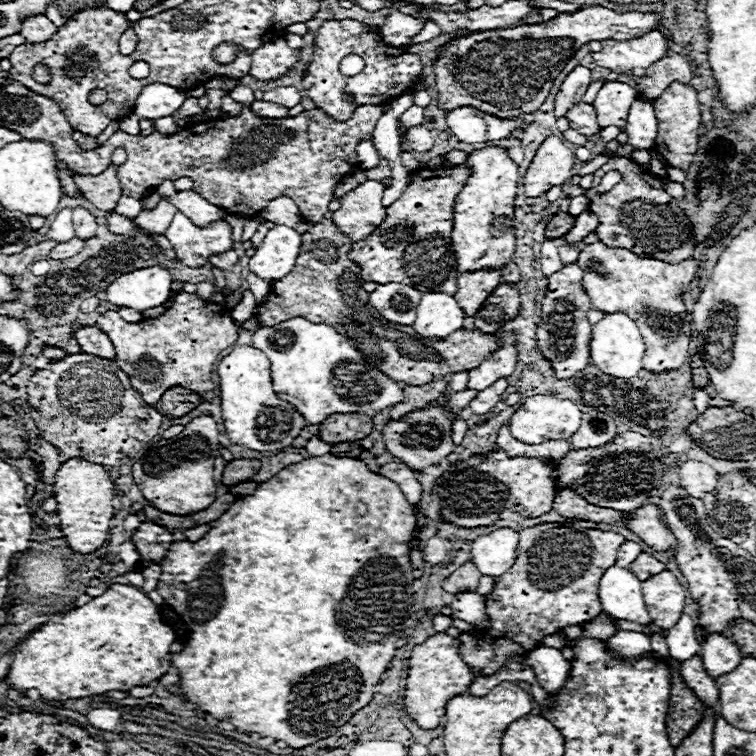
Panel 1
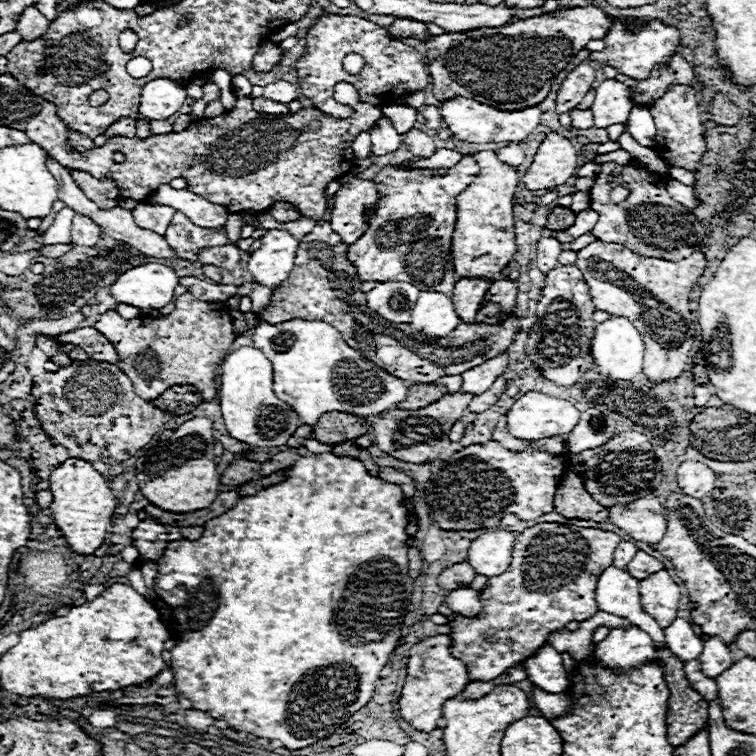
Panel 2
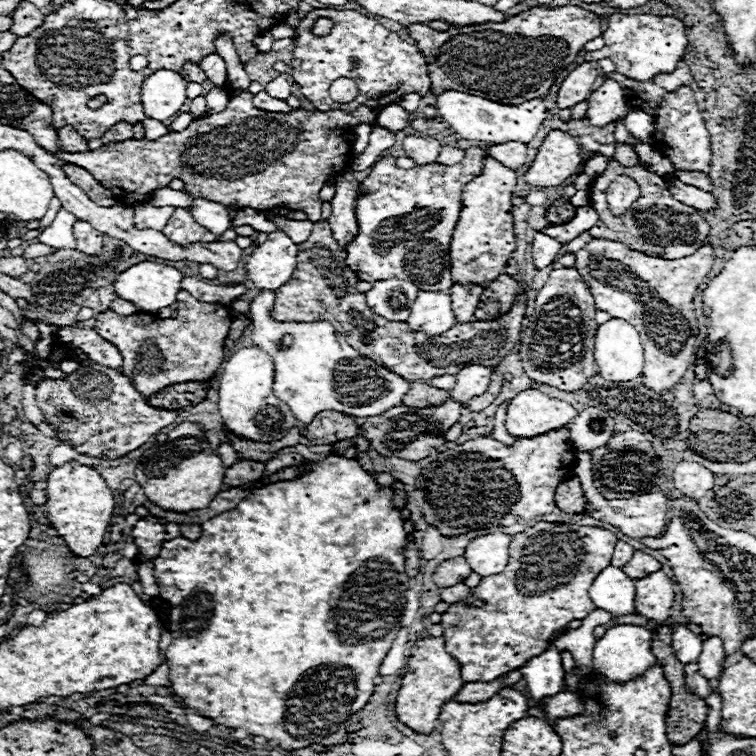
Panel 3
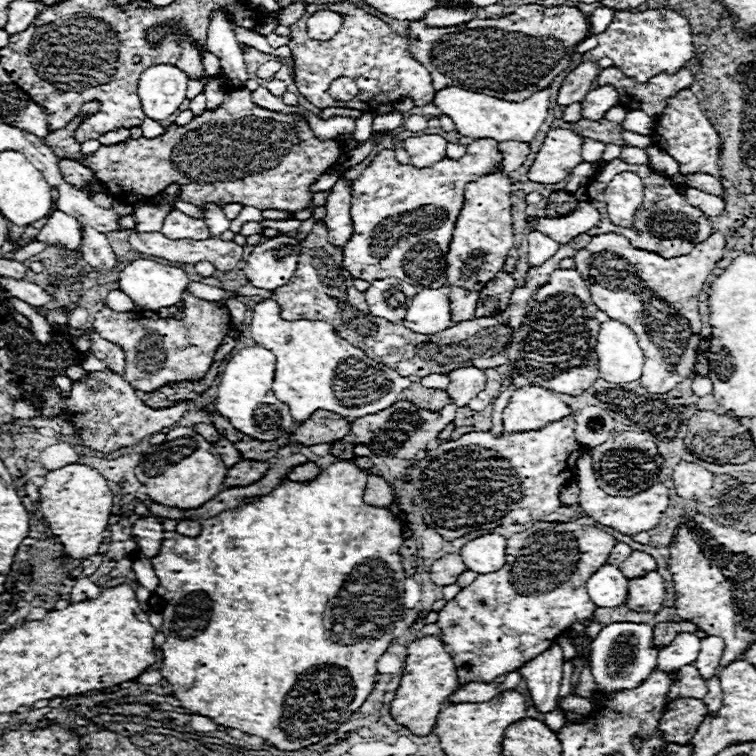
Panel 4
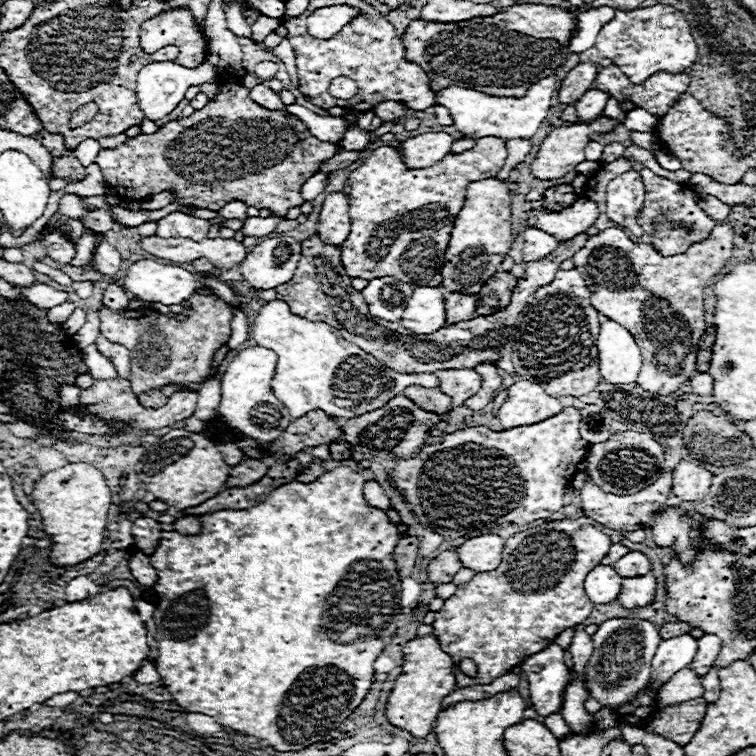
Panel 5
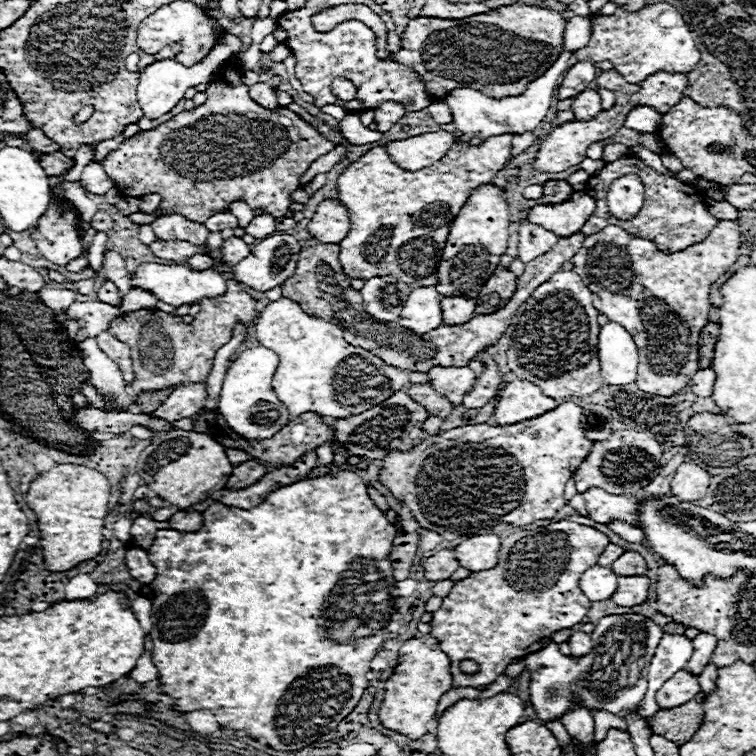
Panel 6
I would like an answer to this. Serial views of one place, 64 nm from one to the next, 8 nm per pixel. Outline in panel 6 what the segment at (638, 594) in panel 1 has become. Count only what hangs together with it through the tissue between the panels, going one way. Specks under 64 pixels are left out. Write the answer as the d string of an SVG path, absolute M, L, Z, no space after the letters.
M596 564L596 566L588 568L588 570L580 576L578 586L580 586L580 590L582 590L592 602L596 602L596 600L608 600L608 598L616 592L616 586L618 586L616 578L618 578L618 576L616 576L610 568Z

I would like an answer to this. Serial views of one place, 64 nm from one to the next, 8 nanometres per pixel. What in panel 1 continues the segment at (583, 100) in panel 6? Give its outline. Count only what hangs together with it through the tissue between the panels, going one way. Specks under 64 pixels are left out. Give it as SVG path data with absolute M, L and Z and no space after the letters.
M604 82L592 104L600 128L604 126L624 128L634 100L636 100L636 90L632 90L632 86L624 82Z

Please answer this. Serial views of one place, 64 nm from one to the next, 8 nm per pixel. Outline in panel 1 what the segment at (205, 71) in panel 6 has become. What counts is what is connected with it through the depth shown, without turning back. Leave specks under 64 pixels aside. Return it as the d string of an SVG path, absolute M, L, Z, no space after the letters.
M154 82L142 88L134 106L134 114L140 118L158 120L164 116L172 116L184 104L184 100L186 100L184 90L178 90L162 82Z

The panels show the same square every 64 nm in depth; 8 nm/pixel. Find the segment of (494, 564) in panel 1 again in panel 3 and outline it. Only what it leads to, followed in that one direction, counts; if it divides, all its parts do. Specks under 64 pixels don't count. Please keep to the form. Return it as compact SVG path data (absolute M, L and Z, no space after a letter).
M502 532L484 534L480 538L474 538L466 550L464 558L472 572L480 576L492 576L506 568L508 564L508 544L510 536Z

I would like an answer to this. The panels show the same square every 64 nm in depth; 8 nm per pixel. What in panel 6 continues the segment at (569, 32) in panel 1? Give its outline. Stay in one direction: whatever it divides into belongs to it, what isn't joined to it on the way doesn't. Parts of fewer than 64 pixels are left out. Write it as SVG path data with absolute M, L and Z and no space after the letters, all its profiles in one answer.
M512 4L512 6L498 6L486 14L476 14L460 20L442 20L442 18L412 18L402 34L402 50L394 56L396 62L410 66L416 70L420 80L426 86L426 92L432 100L442 100L452 88L472 88L496 100L506 96L518 96L526 90L526 86L536 80L550 64L556 62L562 50L562 36L564 36L566 20L560 12L526 6L526 4Z

